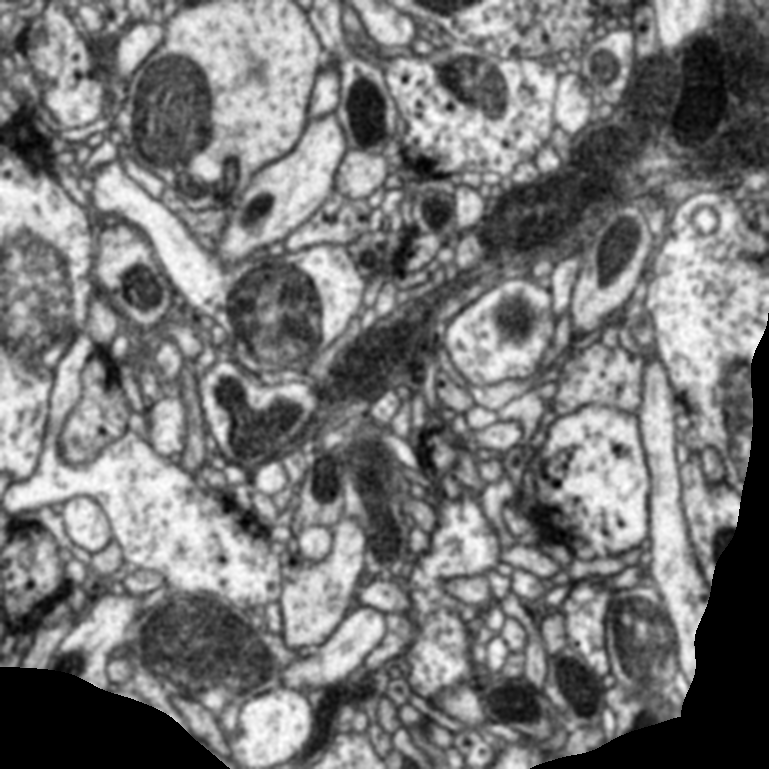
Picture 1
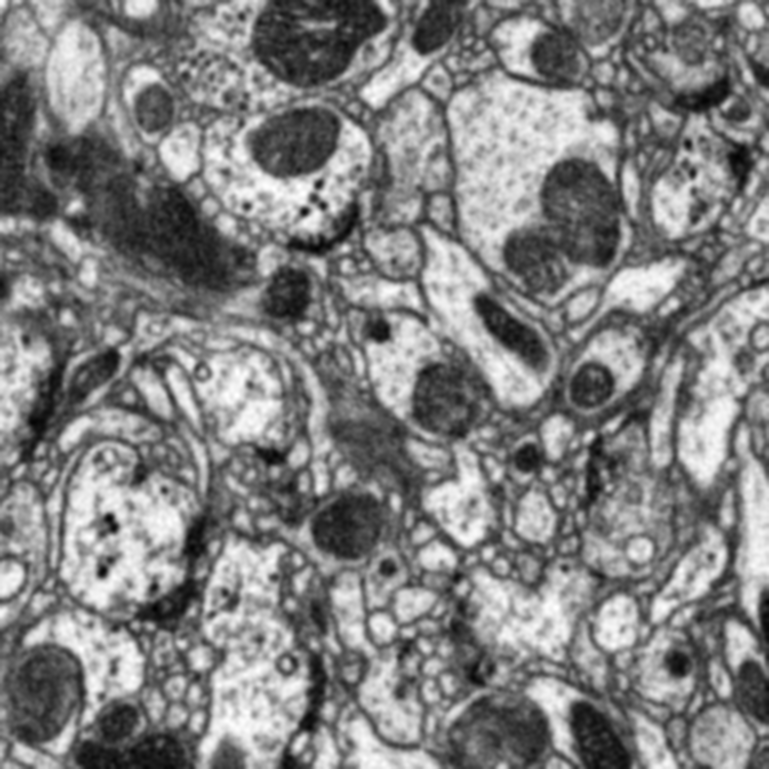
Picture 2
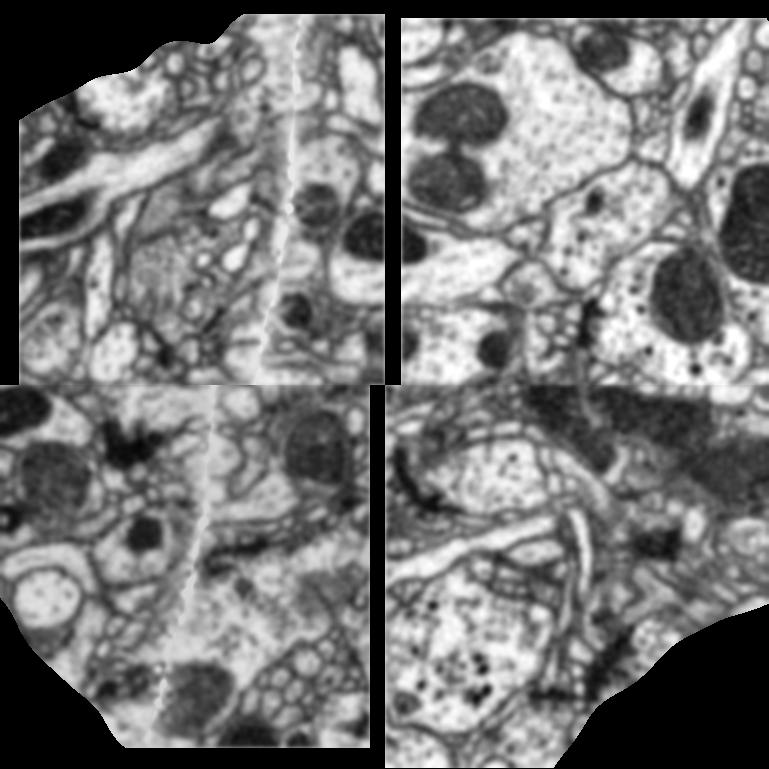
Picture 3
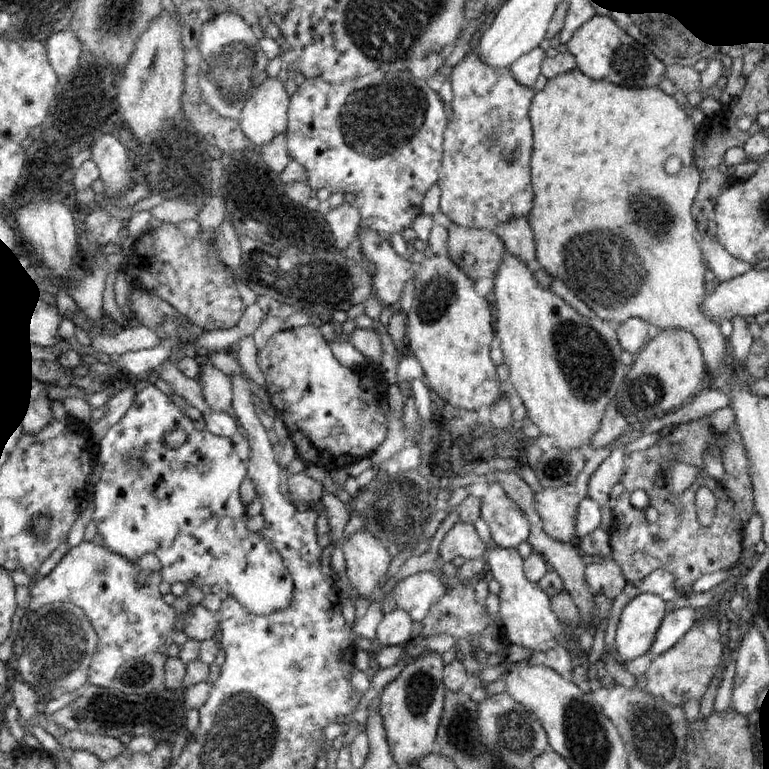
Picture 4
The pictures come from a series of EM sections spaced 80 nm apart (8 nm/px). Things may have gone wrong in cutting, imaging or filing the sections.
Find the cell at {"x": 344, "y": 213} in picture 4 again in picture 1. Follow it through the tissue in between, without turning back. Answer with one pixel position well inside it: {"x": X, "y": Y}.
{"x": 469, "y": 205}

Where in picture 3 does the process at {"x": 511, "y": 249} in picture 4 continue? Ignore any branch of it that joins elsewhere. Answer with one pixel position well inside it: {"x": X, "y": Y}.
{"x": 529, "y": 237}

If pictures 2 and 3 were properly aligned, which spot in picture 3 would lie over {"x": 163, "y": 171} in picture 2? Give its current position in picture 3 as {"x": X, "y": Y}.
{"x": 726, "y": 409}

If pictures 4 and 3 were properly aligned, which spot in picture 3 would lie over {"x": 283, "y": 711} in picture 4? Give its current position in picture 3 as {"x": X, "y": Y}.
{"x": 195, "y": 643}

